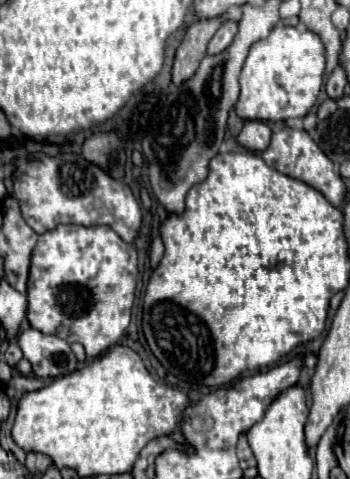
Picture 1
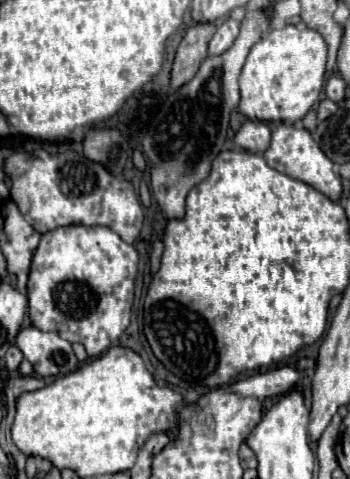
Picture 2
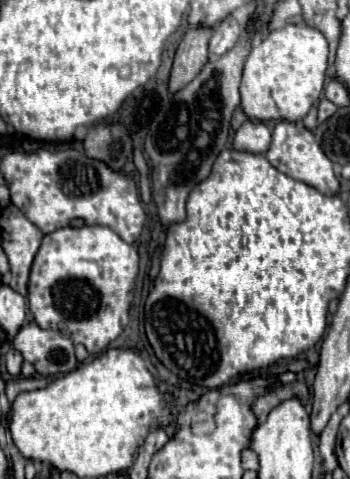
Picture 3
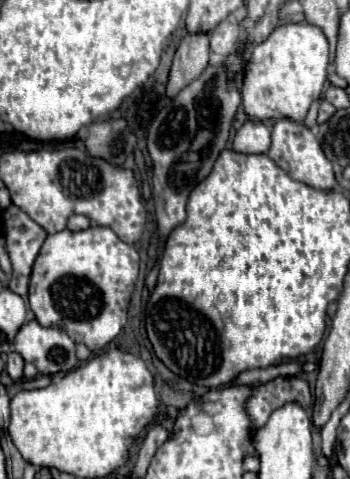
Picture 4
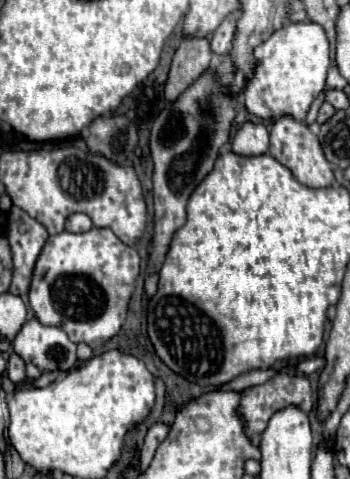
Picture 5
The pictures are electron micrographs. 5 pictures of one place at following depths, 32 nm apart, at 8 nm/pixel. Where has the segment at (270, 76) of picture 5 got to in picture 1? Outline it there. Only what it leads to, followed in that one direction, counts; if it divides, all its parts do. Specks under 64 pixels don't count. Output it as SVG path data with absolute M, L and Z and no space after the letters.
M302 26L274 28L268 34L268 38L258 40L250 48L250 54L240 74L240 98L236 102L236 114L246 120L262 120L262 122L286 122L290 118L304 118L318 100L324 82L324 64L326 64L326 52L320 36L308 32L308 28Z

